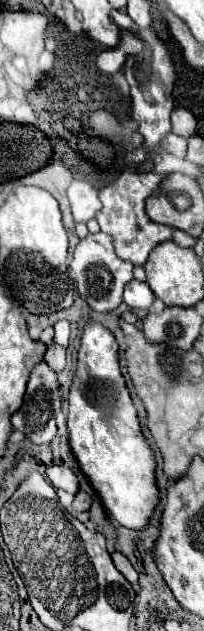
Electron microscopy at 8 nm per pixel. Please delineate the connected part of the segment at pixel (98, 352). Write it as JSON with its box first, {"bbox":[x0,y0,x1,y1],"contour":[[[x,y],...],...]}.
{"bbox":[68,323,160,529],"contour":[[[100,323],[86,325],[82,333],[78,369],[68,401],[68,441],[82,473],[96,489],[112,521],[128,529],[144,529],[160,501],[160,491],[156,487],[156,459],[142,435],[138,411],[120,373],[118,343]]]}

